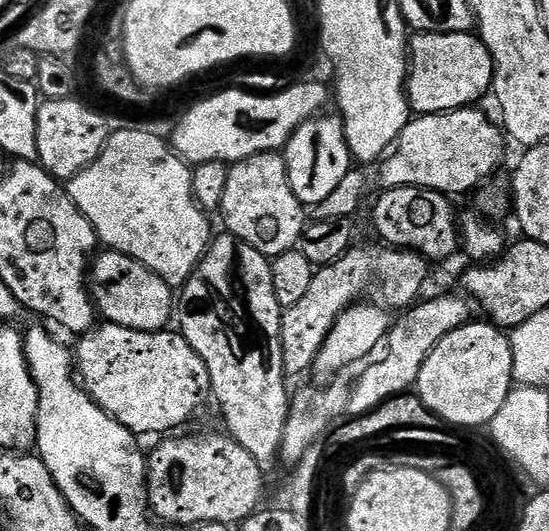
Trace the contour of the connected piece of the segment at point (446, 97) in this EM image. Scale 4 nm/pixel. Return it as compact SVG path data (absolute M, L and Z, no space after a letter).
M425 31L410 36L407 102L416 116L460 111L462 107L478 104L478 99L492 90L494 82L493 57L478 34Z

